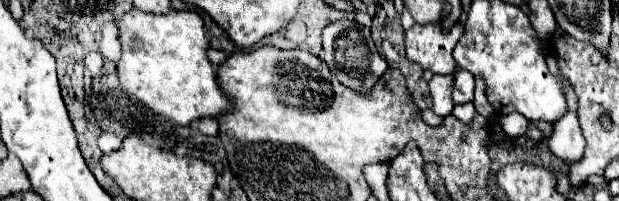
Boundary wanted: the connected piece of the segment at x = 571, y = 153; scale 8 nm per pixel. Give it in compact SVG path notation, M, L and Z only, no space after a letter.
M568 112L562 120L558 120L554 124L554 134L546 142L554 156L562 158L568 164L574 164L574 160L578 162L584 152L584 136L580 132L578 116L574 116L574 112Z

